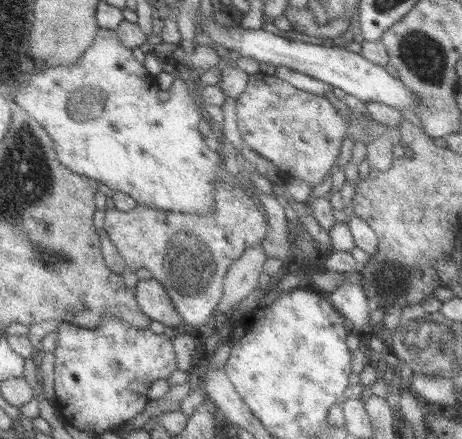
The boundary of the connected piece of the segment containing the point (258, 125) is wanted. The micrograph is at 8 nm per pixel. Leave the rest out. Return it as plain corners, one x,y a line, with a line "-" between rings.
255,73
248,75
243,93
236,97
235,121
240,138
259,158
265,159
277,172
287,173
289,177
300,179
311,188
319,184
330,173
334,165
341,141
352,133
356,141
369,144
378,135
386,135
390,143
400,141
398,128
386,126
371,120
368,124
355,111
346,121
334,111
329,100
323,96
296,89
277,76

